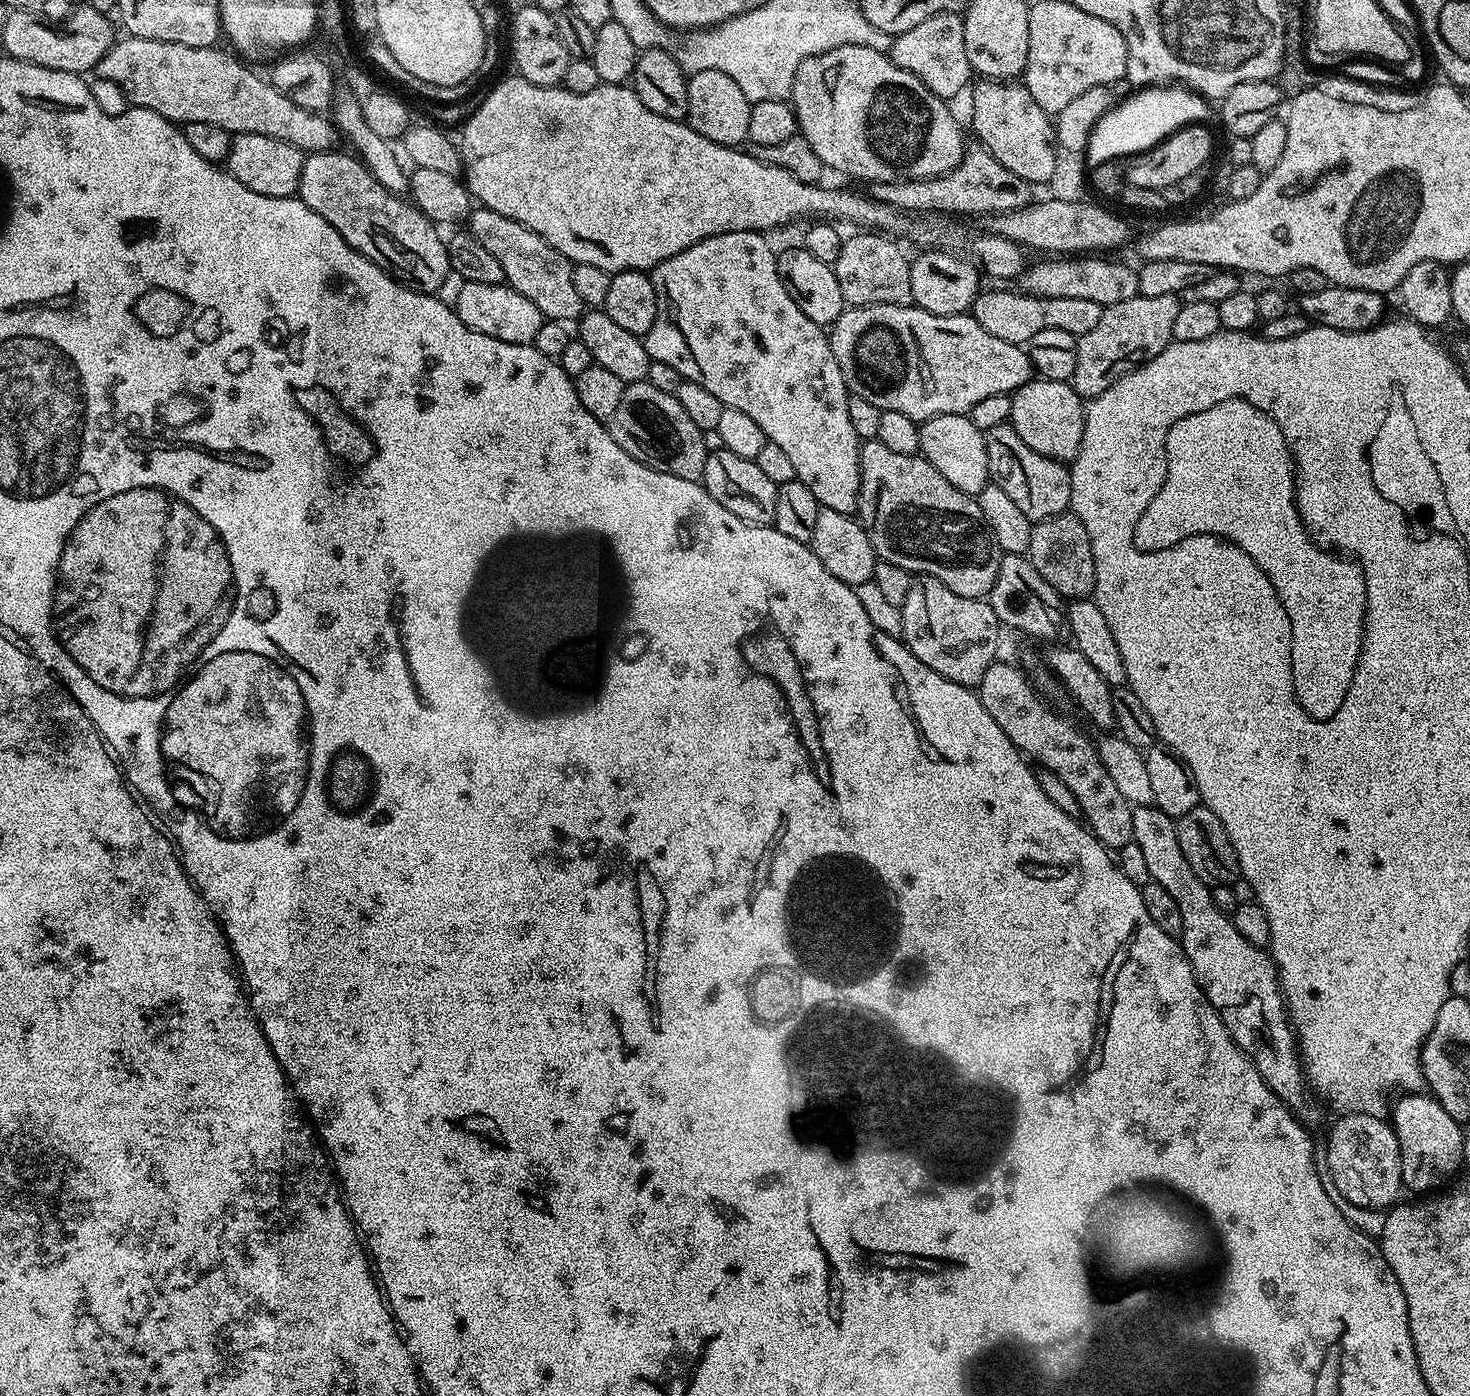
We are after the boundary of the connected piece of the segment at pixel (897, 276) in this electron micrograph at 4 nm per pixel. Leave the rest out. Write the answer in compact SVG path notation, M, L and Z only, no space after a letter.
M864 230L861 236L847 237L844 240L842 250L838 254L834 265L838 286L842 286L842 298L845 305L857 304L912 304L912 291L910 290L910 270L912 265L909 257L904 257L904 252L890 240L887 235L877 234L872 230Z

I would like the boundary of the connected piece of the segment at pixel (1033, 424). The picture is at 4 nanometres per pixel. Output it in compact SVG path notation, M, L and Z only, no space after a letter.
M1033 378L1026 381L1018 391L1011 393L1012 429L1030 446L1051 460L1071 462L1082 446L1085 401L1066 380Z

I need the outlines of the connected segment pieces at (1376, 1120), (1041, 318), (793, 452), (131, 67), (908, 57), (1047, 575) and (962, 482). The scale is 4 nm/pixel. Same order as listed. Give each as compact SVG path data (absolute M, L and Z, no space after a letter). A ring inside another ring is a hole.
M1346 1112L1335 1118L1337 1120L1333 1122L1332 1129L1328 1132L1328 1149L1322 1152L1322 1159L1328 1164L1327 1179L1332 1180L1336 1187L1335 1195L1343 1203L1353 1204L1359 1208L1391 1209L1399 1201L1396 1199L1404 1188L1402 1154L1395 1128L1384 1116L1372 1116L1369 1112Z
M1019 290L1013 292L981 291L970 309L970 315L976 319L978 326L982 326L986 334L1002 338L1002 342L1024 346L1041 330L1066 330L1066 334L1079 338L1086 334L1086 330L1094 330L1098 318L1102 318L1104 313L1104 308L1098 302L1090 302L1090 298L1042 298L1028 296Z
M723 232L717 236L706 238L702 242L698 242L694 246L690 246L686 250L682 250L682 254L674 254L674 258L666 258L662 263L651 269L652 285L654 286L654 294L658 298L658 314L654 318L654 326L650 326L650 330L642 337L648 357L654 361L666 362L666 366L674 366L674 370L678 370L678 374L685 380L690 382L698 382L698 386L706 386L706 390L710 390L710 394L714 394L714 398L718 398L718 402L722 402L725 408L733 408L734 410L742 410L742 414L747 414L753 422L758 422L758 427L764 431L764 438L767 443L778 446L787 456L794 466L794 474L796 479L801 480L808 489L810 494L814 494L814 498L818 498L821 508L829 508L830 510L838 510L838 514L852 514L857 511L860 503L860 445L862 443L858 434L854 434L854 425L850 422L850 410L848 409L848 397L850 395L846 382L842 378L842 370L838 370L838 358L834 358L834 350L829 333L825 331L819 324L815 324L810 318L806 318L806 314L802 314L802 310L798 310L798 302L794 302L794 298L790 298L790 294L786 290L786 286L782 282L782 278L778 274L778 266L776 265L777 253L772 252L772 248L768 245L769 237L758 232Z
M128 36L113 43L112 49L96 63L94 72L102 79L109 80L114 87L120 88L129 105L154 110L162 114L162 118L172 121L177 126L190 122L210 122L213 126L222 126L222 130L233 134L237 132L266 134L270 138L290 142L306 154L331 152L337 147L336 125L327 115L302 110L302 106L290 102L290 98L286 98L286 94L279 92L265 77L263 80L258 73L251 72L242 61L235 60L231 56L233 55L231 51L228 52L223 52L220 46L195 48L174 42L158 42L150 38Z
M939 12L934 18L926 18L926 22L914 26L914 30L906 30L906 34L893 39L890 55L902 70L914 74L934 95L946 101L951 101L964 87L967 89L968 79L974 76L966 58L964 17L958 12Z
M1071 511L1035 521L1026 555L1032 561L1034 569L1042 574L1042 578L1065 601L1087 600L1095 593L1096 575L1090 538L1086 534L1086 526L1082 526L1082 522L1078 522L1078 518Z
M942 414L923 421L920 424L919 455L928 460L930 466L950 482L950 486L968 496L979 497L982 489L990 483L984 433L974 426L971 415Z

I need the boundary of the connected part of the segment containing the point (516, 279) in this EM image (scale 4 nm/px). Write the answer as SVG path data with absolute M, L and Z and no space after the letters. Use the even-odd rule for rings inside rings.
M483 206L473 207L467 221L467 231L486 251L494 254L494 258L502 265L502 274L506 283L518 290L518 294L526 294L538 310L549 320L576 322L584 315L586 305L574 290L571 260L567 260L550 242L546 242L534 230L522 226L522 222L514 222L514 218L506 218L506 214L498 214Z

